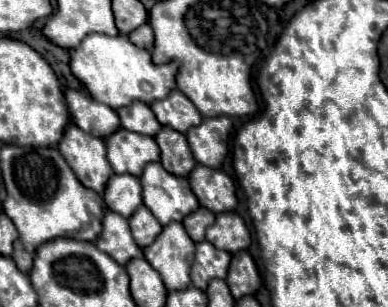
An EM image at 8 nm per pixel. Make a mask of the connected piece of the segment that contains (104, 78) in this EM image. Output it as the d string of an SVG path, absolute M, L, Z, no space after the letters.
M89 34L83 42L71 50L71 72L73 76L85 84L91 98L119 110L139 100L145 104L153 104L155 100L167 98L171 90L177 88L175 76L179 70L179 62L171 60L165 64L155 64L151 54L145 48L135 46L127 36L105 36L105 34Z

